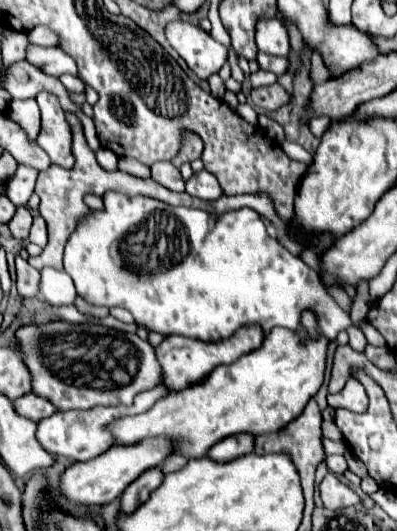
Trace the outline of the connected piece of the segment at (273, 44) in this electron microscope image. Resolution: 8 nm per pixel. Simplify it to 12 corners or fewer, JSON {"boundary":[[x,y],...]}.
{"boundary":[[259,18],[257,46],[273,56],[289,54],[289,36],[279,20]]}

